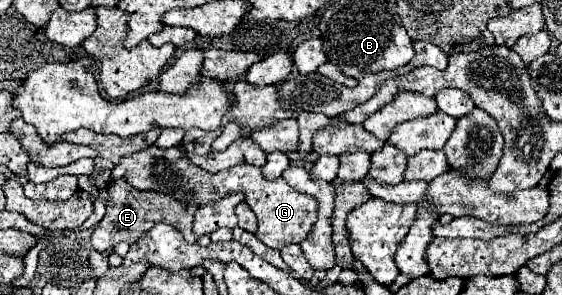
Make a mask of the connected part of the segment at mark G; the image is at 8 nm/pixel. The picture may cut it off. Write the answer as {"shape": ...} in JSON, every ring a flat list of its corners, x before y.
{"shape":[[150,146,148,150,142,150,140,154,130,154,120,160,120,164,112,170,112,180,126,178,134,188,138,190,150,190,160,194,170,194,172,198,186,202,188,206,210,206,228,194,242,192,246,194,246,204,252,208,252,212,258,216,258,232,256,238,264,242,270,248,282,250,286,244,300,244,312,230,316,222,316,200,312,196,300,194,292,186,284,182,284,178,266,180,258,166,234,166,224,172,210,174,198,166,194,166,188,158,182,146,174,146,168,150]]}

